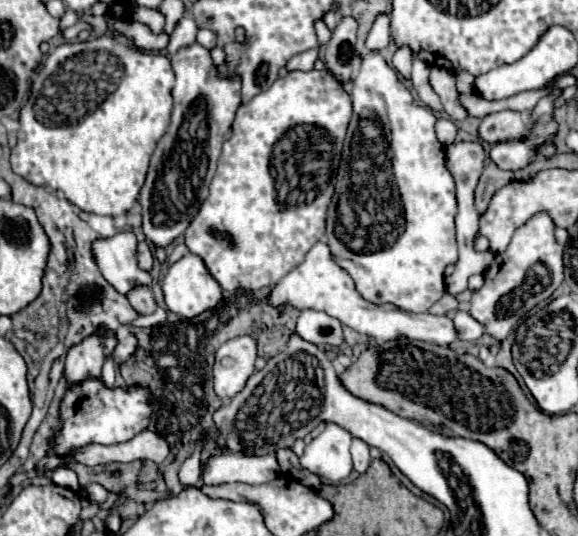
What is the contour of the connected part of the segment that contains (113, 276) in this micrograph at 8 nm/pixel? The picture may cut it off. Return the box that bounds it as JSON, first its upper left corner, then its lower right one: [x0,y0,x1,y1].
[92,230,152,294]

